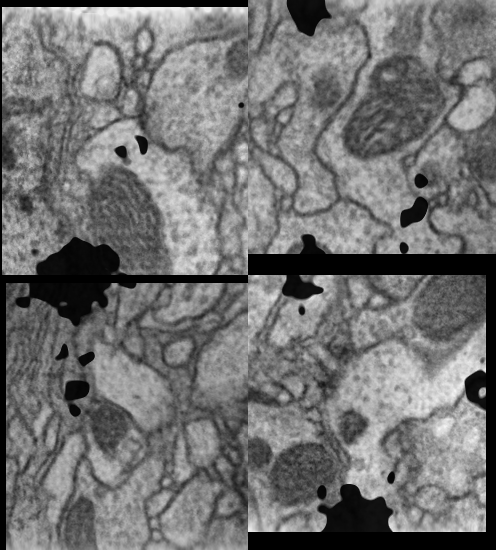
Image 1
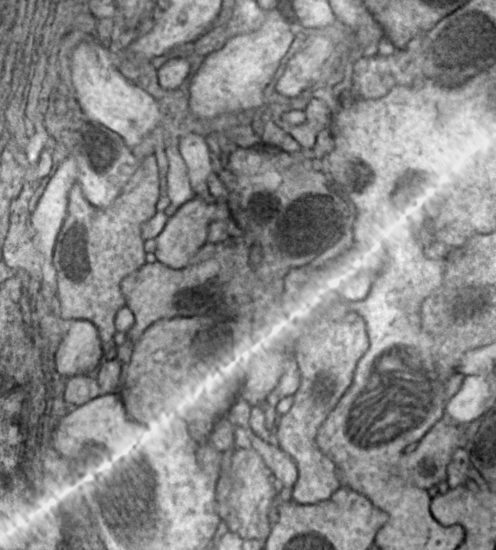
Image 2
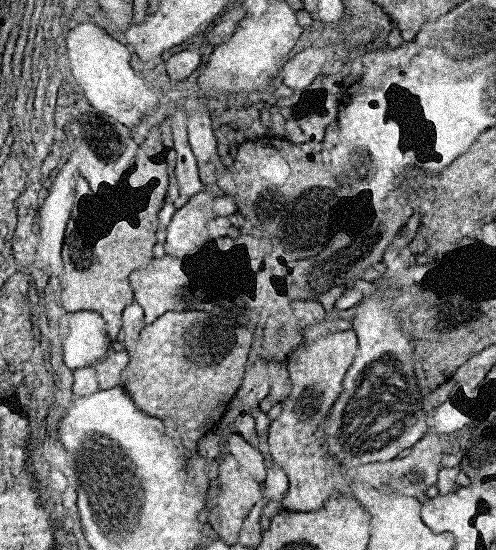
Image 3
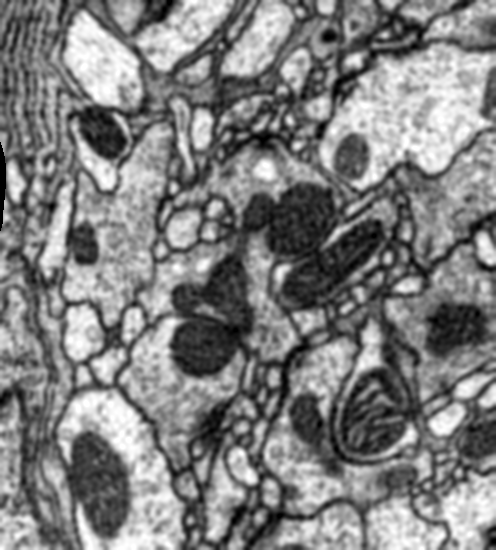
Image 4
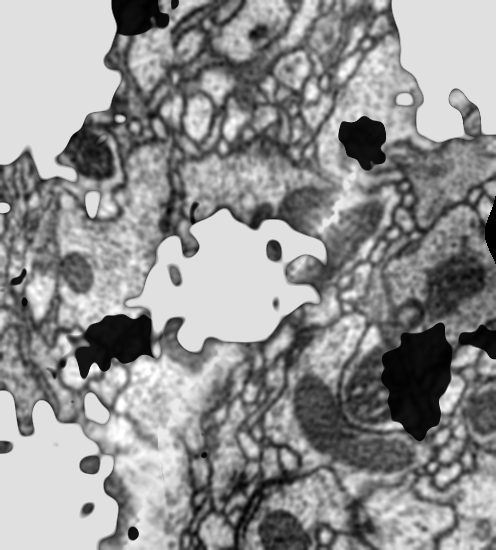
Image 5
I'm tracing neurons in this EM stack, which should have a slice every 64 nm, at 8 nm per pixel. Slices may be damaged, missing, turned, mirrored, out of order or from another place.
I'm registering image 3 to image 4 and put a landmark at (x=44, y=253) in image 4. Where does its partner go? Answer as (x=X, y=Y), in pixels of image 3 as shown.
(x=36, y=261)

